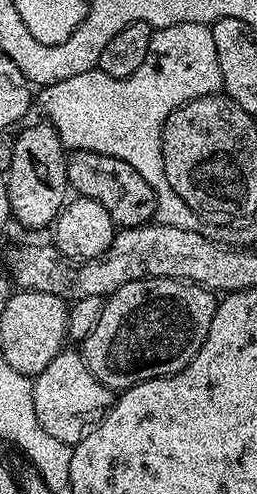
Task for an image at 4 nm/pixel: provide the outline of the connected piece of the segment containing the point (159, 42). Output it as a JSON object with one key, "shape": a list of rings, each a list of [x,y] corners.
{"shape":[[[182,23],[152,30],[149,41],[149,53],[145,53],[145,61],[133,73],[124,79],[109,77],[109,73],[98,69],[77,73],[77,77],[68,77],[66,81],[57,81],[42,88],[37,95],[37,107],[44,111],[46,122],[52,123],[61,137],[61,141],[71,151],[92,151],[109,157],[117,157],[129,161],[145,181],[155,191],[154,222],[161,225],[173,225],[177,229],[189,229],[193,233],[201,233],[213,240],[223,240],[235,245],[240,242],[234,226],[218,228],[214,223],[207,223],[169,185],[165,177],[165,161],[163,160],[163,126],[169,117],[181,105],[189,101],[197,101],[197,97],[218,95],[223,91],[221,65],[217,65],[217,45],[213,45],[213,33],[206,23]]]}

